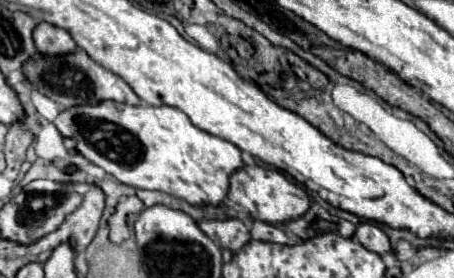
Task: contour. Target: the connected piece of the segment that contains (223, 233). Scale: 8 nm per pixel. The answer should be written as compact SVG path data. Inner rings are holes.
M237 217L223 219L223 221L221 219L201 219L199 229L207 237L211 237L219 247L227 247L233 253L251 239L247 225Z

